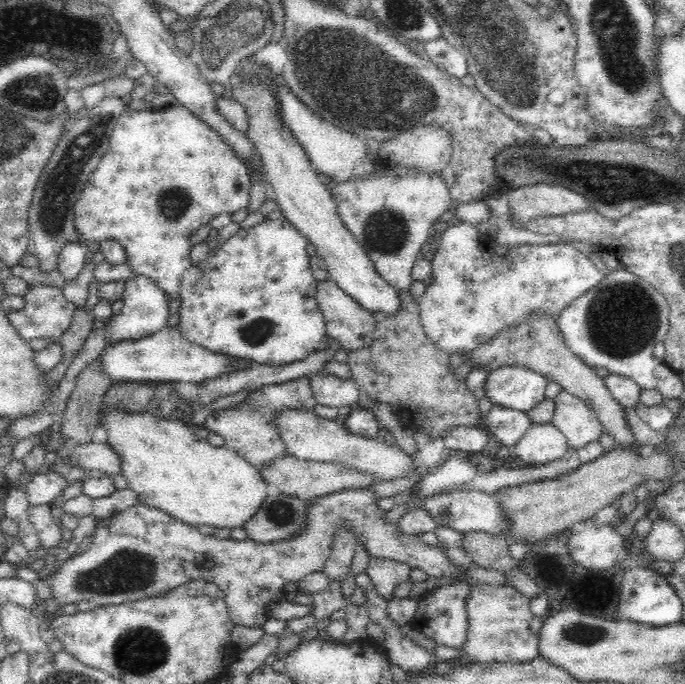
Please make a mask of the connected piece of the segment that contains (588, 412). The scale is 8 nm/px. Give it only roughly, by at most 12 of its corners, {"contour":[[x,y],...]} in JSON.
{"contour":[[564,390],[554,398],[551,423],[569,448],[598,440],[599,418]]}

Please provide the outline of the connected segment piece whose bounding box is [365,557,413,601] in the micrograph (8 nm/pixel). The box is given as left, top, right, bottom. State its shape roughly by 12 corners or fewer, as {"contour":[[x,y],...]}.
{"contour":[[370,557],[366,574],[387,601],[409,580],[408,564]]}

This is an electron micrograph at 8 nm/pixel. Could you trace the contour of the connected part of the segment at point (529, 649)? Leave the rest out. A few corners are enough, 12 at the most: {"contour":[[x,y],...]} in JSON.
{"contour":[[469,584],[465,662],[539,657],[543,617],[514,587]]}

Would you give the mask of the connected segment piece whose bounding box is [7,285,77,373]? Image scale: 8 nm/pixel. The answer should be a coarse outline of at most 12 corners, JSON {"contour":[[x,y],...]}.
{"contour":[[29,285],[7,314],[26,341],[47,340],[35,362],[50,372],[77,306],[61,288]]}

